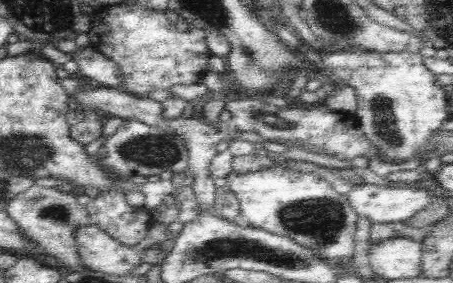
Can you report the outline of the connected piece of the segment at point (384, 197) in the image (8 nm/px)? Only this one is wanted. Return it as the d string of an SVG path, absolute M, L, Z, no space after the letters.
M374 184L352 187L348 201L357 217L366 218L371 224L403 222L429 205L430 185L419 188L385 188Z

